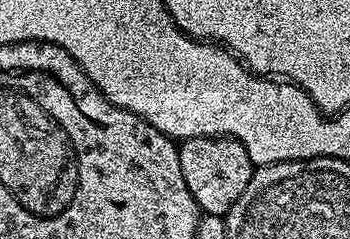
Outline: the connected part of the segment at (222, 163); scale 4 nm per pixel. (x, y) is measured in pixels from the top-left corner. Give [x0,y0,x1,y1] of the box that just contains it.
[178,136,255,216]

